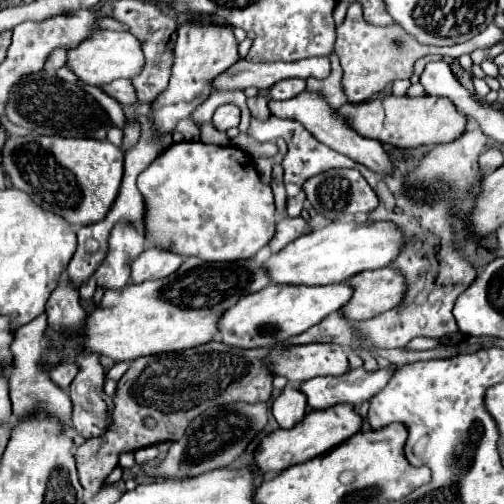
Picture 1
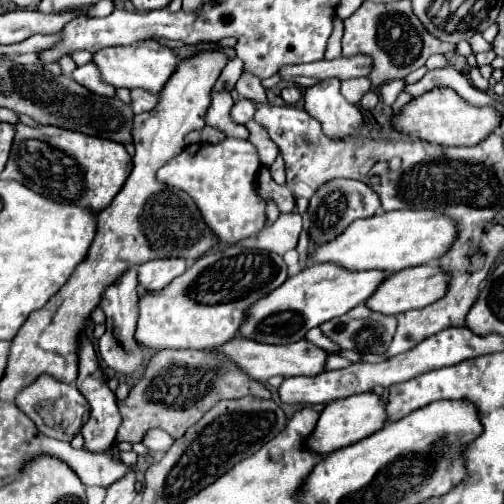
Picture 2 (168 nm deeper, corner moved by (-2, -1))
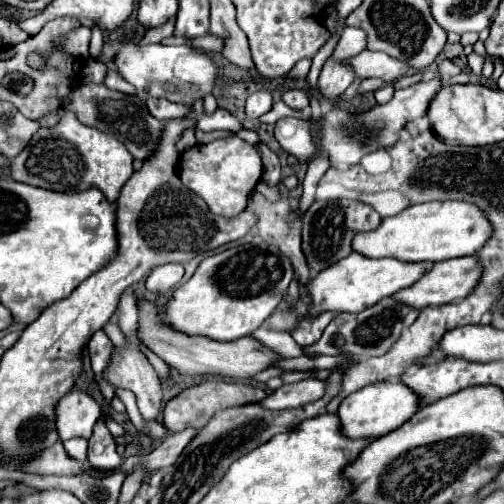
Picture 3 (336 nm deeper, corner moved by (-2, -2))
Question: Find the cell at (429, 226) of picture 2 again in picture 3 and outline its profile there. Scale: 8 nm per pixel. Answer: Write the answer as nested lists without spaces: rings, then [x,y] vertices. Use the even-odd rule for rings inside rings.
[[[458,199],[432,201],[412,205],[398,215],[386,217],[376,231],[358,233],[354,237],[354,251],[368,257],[396,257],[400,261],[446,261],[454,257],[474,255],[492,237],[492,225],[474,203]]]

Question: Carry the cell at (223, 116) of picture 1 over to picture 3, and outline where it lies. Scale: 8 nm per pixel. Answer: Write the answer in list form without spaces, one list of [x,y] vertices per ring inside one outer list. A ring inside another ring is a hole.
[[[262,87],[260,91],[256,91],[256,93],[252,93],[248,97],[248,101],[246,101],[246,117],[258,119],[266,111],[270,111],[270,107],[272,107],[272,89]]]

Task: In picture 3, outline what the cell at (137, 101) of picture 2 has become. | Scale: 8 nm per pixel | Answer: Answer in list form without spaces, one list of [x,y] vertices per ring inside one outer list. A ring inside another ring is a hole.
[[[148,99],[146,101],[150,113],[160,119],[160,121],[170,121],[170,119],[184,119],[192,113],[192,109],[188,109],[186,105],[180,103],[172,103],[168,99]]]

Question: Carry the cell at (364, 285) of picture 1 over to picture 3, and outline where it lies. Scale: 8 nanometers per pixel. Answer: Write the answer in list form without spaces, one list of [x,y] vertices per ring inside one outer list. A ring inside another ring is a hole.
[[[476,255],[440,261],[440,263],[436,263],[432,267],[432,271],[426,271],[426,275],[418,283],[398,291],[394,297],[400,303],[408,303],[408,307],[414,307],[414,309],[422,309],[422,307],[428,307],[428,305],[446,305],[446,303],[452,303],[452,301],[460,301],[468,293],[472,293],[472,289],[476,287],[476,283],[482,277],[482,269],[484,267],[482,267],[482,263],[480,263],[480,259]]]

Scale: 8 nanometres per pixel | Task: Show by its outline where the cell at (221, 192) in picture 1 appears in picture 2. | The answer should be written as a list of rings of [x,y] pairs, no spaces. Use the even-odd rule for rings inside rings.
[[[224,138],[218,144],[198,142],[186,146],[156,172],[156,178],[194,198],[204,222],[216,238],[216,246],[222,246],[258,236],[266,226],[266,202],[254,186],[258,168],[258,152],[248,140]]]

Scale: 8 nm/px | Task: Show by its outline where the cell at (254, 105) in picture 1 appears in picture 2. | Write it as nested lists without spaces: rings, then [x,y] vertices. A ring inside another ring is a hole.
[[[242,74],[240,80],[236,82],[236,92],[256,104],[268,104],[268,98],[266,98],[266,90],[262,88],[260,84],[260,78],[256,76],[250,76],[250,74]]]

